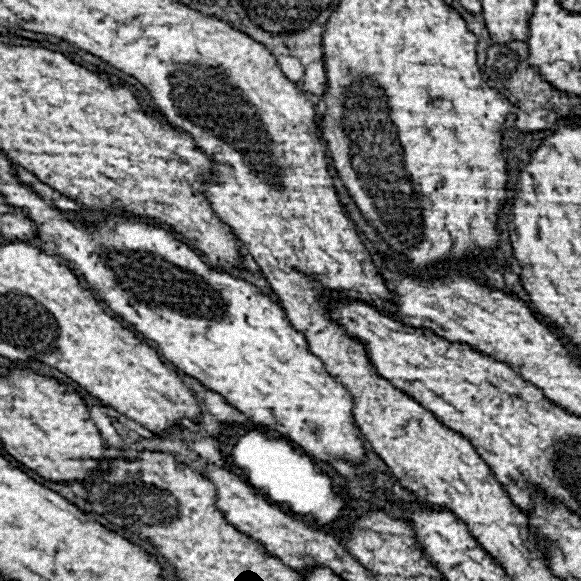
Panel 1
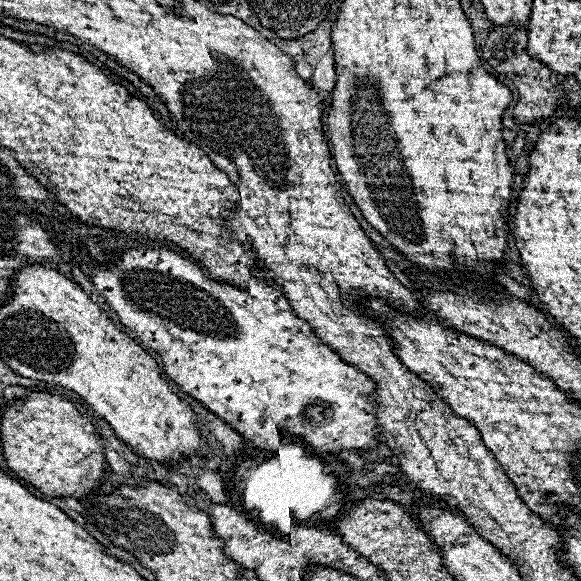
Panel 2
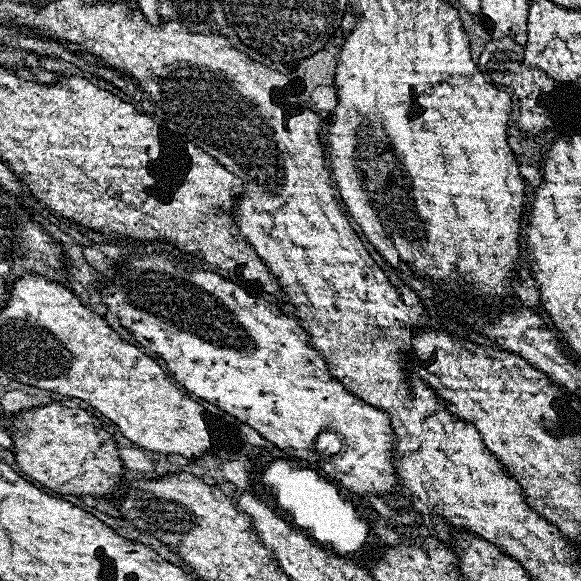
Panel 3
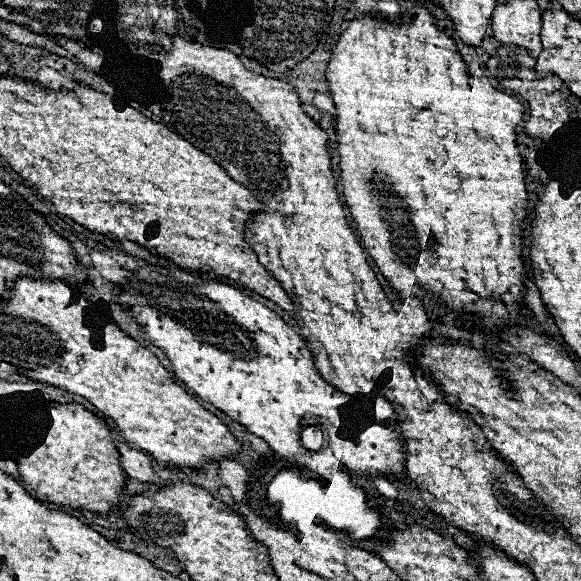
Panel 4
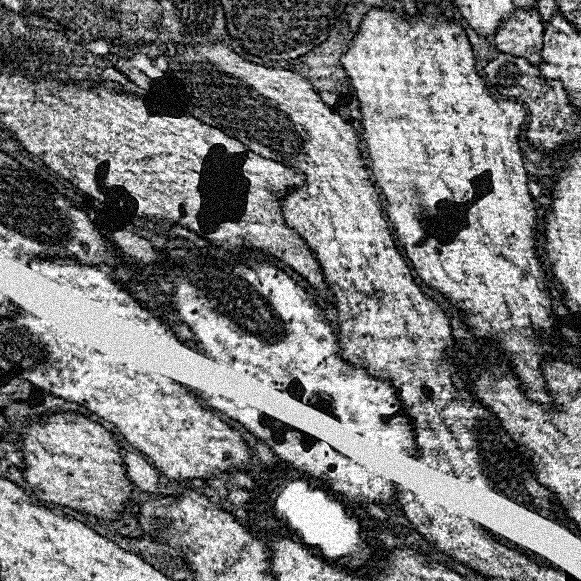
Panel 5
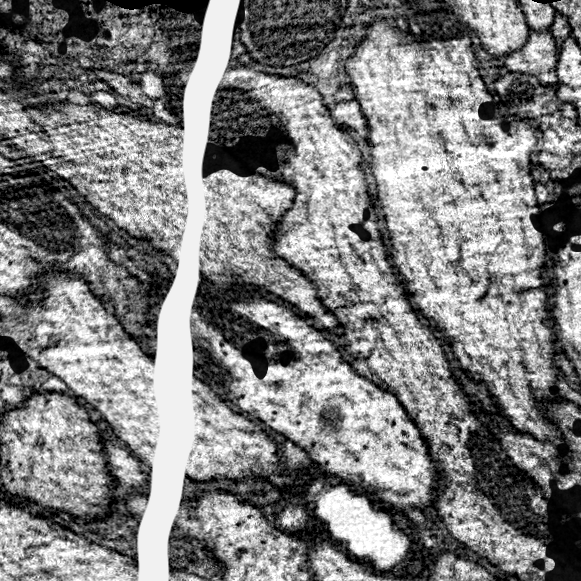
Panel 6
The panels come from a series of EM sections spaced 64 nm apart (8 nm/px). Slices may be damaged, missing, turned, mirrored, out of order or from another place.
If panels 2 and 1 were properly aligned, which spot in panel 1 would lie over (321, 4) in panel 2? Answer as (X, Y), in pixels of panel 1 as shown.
(314, 12)

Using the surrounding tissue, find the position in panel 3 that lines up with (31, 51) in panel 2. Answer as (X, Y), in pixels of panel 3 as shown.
(21, 69)

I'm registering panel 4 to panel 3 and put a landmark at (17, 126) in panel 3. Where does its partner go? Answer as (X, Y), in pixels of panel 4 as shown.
(16, 124)

